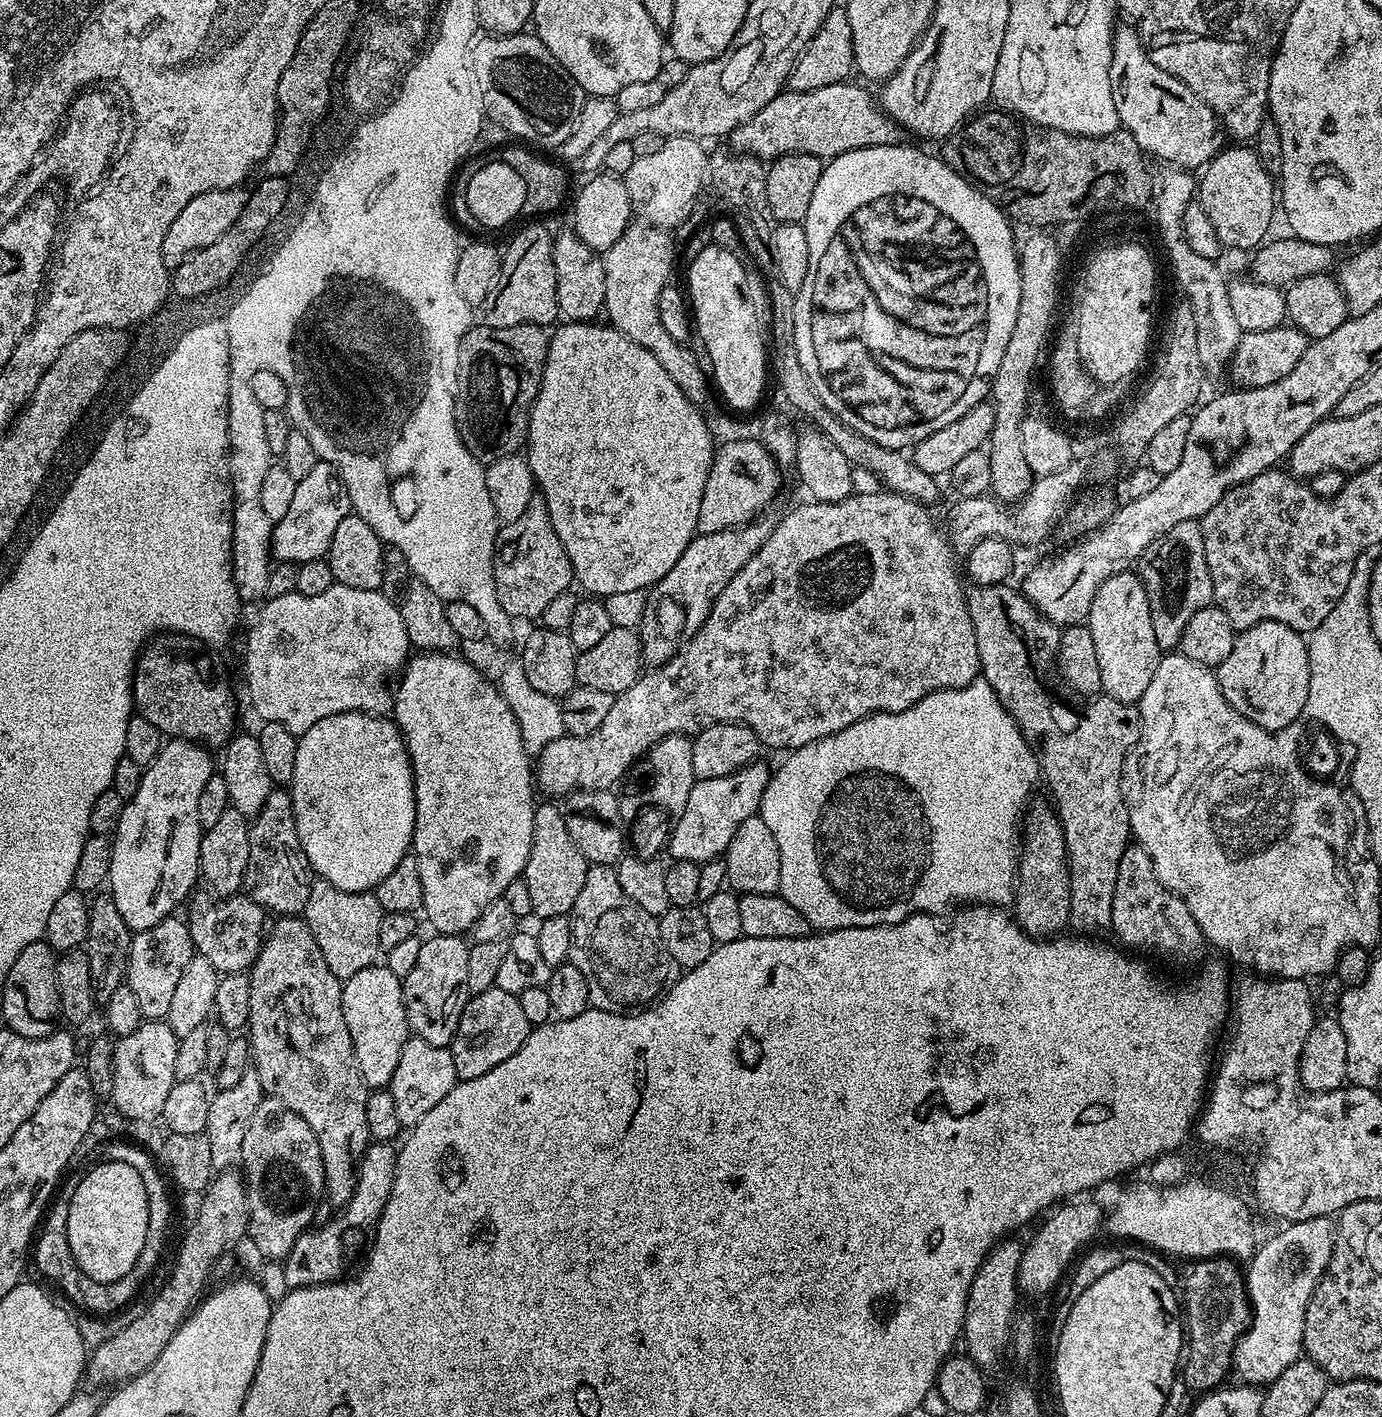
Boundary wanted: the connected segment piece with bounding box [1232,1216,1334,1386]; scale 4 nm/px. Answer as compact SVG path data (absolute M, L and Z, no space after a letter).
M1319 1216L1309 1220L1297 1220L1284 1226L1277 1236L1257 1247L1246 1268L1248 1298L1252 1305L1252 1319L1247 1332L1236 1344L1236 1352L1232 1355L1232 1367L1235 1375L1240 1375L1245 1385L1267 1386L1286 1370L1295 1360L1301 1359L1304 1352L1304 1319L1310 1298L1328 1269L1332 1257L1332 1233L1334 1224L1329 1217Z

